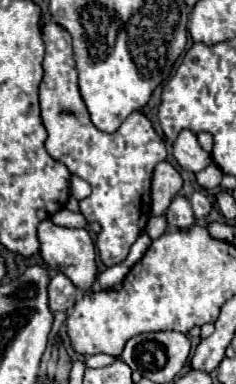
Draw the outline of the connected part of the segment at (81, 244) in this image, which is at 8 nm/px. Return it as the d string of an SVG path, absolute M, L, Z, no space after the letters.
M46 220L38 226L38 240L42 244L40 254L42 254L48 268L54 268L54 270L66 274L72 280L72 284L82 290L90 290L96 284L100 270L96 266L96 246L94 246L88 230L60 228L60 226L54 226L50 220Z

